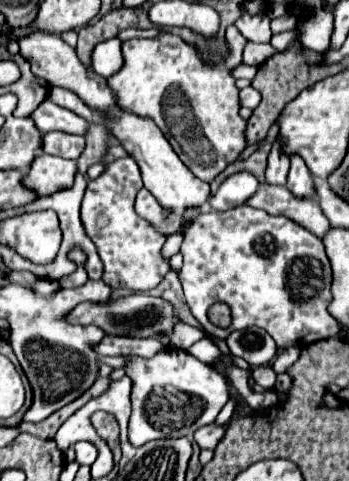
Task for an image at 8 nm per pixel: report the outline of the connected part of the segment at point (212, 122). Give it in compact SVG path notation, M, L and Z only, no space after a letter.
M229 26L225 42L229 56L221 64L203 64L195 46L175 34L127 40L123 42L125 66L107 80L115 104L139 118L153 120L181 162L203 182L213 182L247 148L247 120L239 116L239 90L229 74L243 60L241 54L247 40L235 26Z

